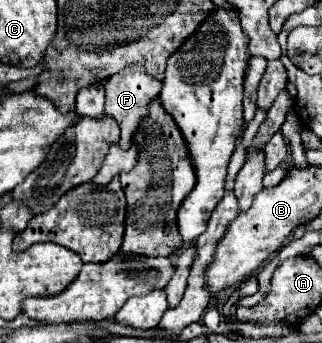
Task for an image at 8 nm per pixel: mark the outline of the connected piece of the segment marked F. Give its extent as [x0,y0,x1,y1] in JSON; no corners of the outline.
[104,68,162,150]

